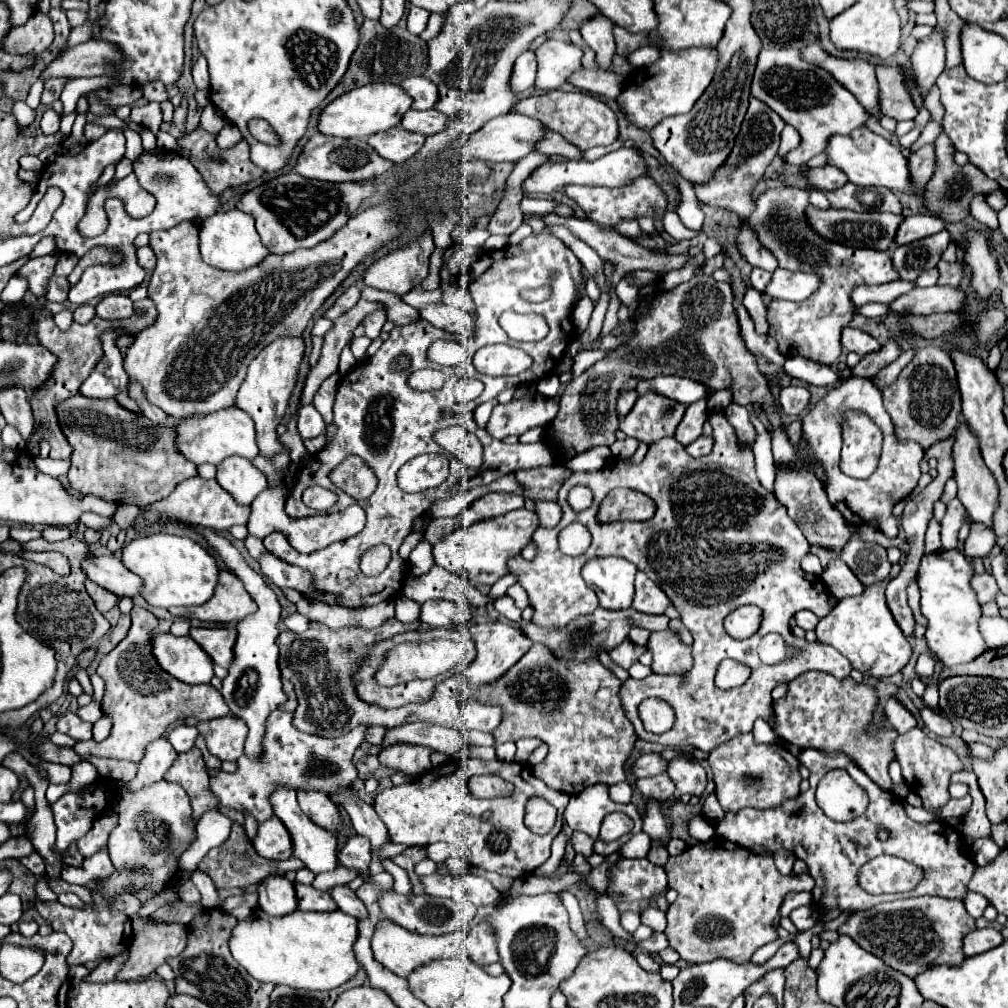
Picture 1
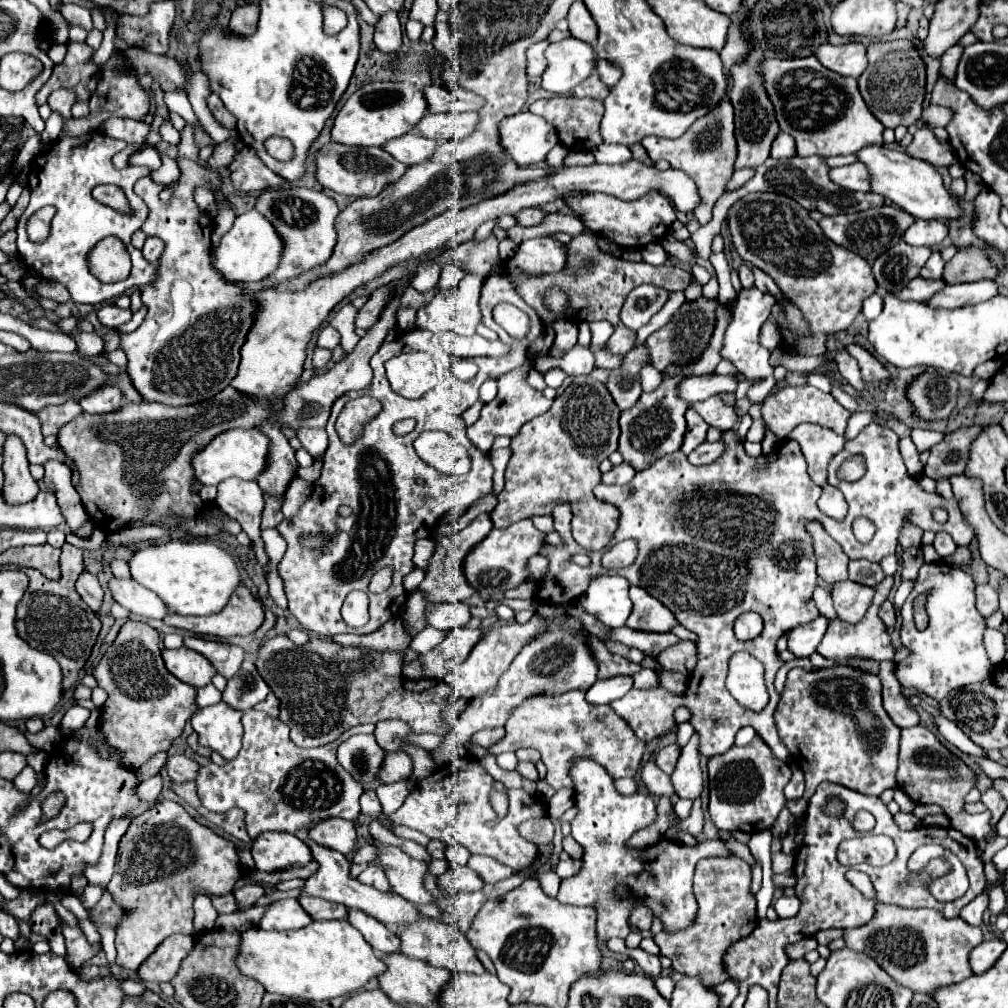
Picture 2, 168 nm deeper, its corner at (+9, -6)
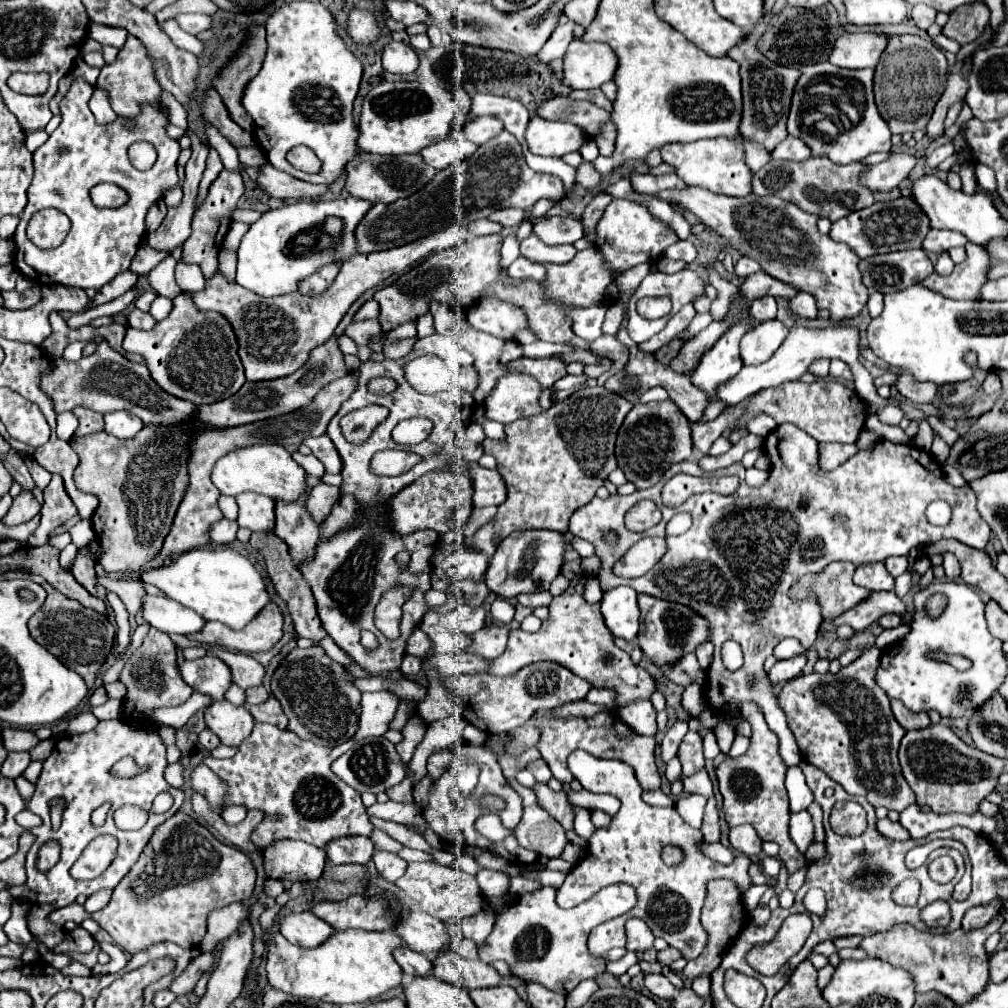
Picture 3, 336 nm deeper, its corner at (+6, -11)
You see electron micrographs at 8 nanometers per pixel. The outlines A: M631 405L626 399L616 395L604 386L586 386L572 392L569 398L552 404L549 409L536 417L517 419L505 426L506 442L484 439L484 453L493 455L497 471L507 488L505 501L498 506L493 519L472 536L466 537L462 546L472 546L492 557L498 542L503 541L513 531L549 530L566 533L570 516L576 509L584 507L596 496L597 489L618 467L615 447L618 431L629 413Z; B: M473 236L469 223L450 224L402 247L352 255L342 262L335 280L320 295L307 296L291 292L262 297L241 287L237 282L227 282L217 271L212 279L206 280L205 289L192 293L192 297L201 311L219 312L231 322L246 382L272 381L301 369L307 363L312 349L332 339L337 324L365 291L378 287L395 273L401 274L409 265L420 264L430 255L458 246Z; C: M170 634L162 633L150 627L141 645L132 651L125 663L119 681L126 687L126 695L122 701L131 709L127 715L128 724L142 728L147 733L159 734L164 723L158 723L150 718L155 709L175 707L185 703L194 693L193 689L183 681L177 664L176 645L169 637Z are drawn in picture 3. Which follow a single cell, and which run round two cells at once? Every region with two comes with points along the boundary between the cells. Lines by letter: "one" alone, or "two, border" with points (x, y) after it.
A: one
B: one
C: one

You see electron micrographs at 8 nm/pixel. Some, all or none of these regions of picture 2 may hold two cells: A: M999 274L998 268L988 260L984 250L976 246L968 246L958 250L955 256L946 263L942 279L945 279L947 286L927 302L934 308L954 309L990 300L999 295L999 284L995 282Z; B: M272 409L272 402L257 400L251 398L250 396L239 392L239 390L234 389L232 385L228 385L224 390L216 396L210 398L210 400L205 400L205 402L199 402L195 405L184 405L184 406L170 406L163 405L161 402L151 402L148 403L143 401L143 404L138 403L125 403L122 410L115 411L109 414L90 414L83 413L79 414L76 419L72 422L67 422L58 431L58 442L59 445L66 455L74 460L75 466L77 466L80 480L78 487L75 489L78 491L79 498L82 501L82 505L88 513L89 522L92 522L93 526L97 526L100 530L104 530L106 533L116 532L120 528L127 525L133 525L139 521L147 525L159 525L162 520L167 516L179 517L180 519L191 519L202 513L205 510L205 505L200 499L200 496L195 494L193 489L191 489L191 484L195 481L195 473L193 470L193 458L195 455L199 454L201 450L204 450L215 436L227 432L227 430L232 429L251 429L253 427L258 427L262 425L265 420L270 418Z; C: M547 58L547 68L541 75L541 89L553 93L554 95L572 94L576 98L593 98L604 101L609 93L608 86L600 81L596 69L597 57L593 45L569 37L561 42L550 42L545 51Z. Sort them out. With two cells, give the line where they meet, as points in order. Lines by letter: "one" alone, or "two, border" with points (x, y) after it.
A: two, border (994, 279), (984, 278), (977, 281), (950, 283), (947, 285)
B: one
C: two, border (594, 71), (576, 85), (570, 91), (571, 93)

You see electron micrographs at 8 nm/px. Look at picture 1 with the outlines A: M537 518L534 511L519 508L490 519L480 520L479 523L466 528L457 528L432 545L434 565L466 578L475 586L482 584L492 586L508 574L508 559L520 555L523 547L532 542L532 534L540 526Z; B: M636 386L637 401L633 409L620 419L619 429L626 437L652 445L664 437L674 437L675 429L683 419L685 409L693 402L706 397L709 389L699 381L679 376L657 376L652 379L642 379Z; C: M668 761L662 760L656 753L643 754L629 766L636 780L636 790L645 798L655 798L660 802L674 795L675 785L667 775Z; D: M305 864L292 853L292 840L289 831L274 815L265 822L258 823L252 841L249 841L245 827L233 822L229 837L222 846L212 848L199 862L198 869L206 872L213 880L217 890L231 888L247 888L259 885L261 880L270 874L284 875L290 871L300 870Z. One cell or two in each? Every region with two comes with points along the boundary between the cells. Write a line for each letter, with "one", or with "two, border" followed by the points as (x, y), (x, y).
A: one
B: two, border (638, 396), (644, 392), (657, 392), (686, 406)
C: two, border (665, 773), (643, 776), (637, 779)
D: two, border (252, 841), (252, 847), (264, 857), (286, 859), (292, 856)

